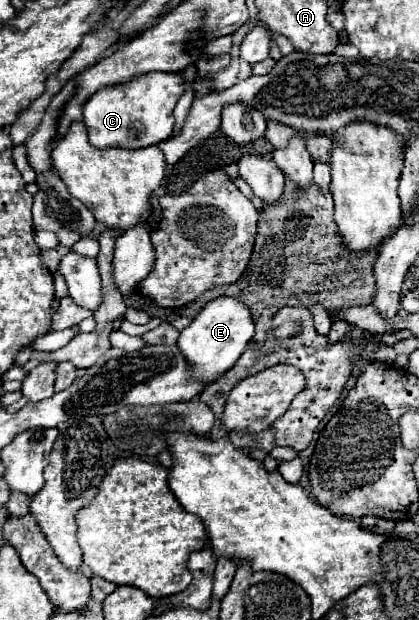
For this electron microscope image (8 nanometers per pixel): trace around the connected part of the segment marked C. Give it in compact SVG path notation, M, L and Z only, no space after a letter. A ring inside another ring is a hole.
M146 73L136 75L130 83L102 87L82 107L88 137L94 147L126 147L140 149L168 139L174 131L174 107L184 93L184 77L180 73Z

